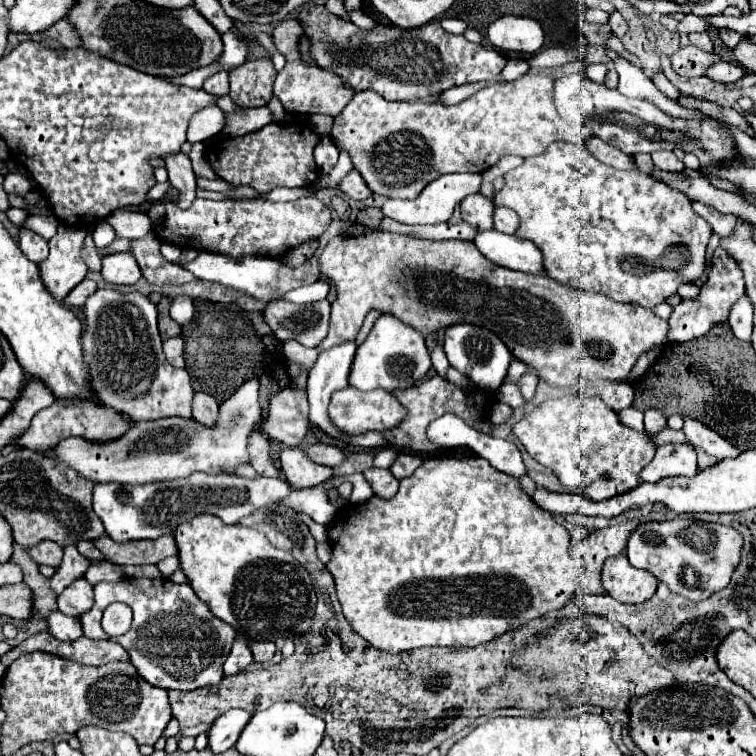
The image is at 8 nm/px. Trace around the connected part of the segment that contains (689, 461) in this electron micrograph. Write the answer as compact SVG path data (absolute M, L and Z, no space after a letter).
M689 442L663 444L657 448L655 458L641 470L643 482L657 482L667 476L695 476L697 452Z

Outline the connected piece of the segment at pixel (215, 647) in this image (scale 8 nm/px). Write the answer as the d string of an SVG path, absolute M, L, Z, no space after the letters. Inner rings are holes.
M121 578L119 582L97 582L93 586L93 590L95 590L93 608L79 616L83 634L91 640L111 640L111 642L121 644L129 652L131 664L151 686L187 692L187 690L197 690L197 688L205 688L205 686L217 686L217 682L223 680L223 662L225 662L237 634L229 624L217 620L211 614L209 606L205 606L205 602L201 602L201 598L197 598L195 590L189 584L173 584L171 580L165 580L165 578L157 578L157 580ZM113 602L123 602L133 610L133 624L131 624L129 632L125 632L123 636L117 636L117 638L107 636L105 630L101 628L103 610Z

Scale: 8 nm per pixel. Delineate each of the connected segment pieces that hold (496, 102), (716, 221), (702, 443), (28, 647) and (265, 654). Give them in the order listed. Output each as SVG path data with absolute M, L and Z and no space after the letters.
M525 74L521 78L517 78L515 82L507 82L507 84L497 84L497 86L489 86L489 88L483 88L481 92L473 94L471 98L455 104L455 106L445 106L441 102L389 102L385 98L381 98L379 94L375 92L357 92L353 96L353 100L343 108L343 112L339 116L335 116L335 124L333 124L333 132L331 132L331 140L333 144L339 148L339 150L345 150L349 156L351 156L351 162L353 162L353 168L365 178L367 186L371 188L371 192L375 194L383 194L383 196L389 196L389 198L417 198L421 194L421 190L435 178L443 176L443 174L451 174L451 172L485 172L487 168L491 168L493 164L497 164L497 160L505 154L513 154L513 156L537 156L541 152L545 152L545 148L551 144L551 142L585 142L593 136L591 128L585 124L585 122L577 122L577 124L567 124L559 118L559 114L555 112L555 106L553 106L553 78L545 76L545 74Z
M693 202L693 210L697 214L701 214L701 218L705 218L709 222L709 226L713 228L713 232L717 236L729 236L729 234L733 234L733 228L735 228L735 222L737 222L733 216L719 214L719 212L715 212L709 206L699 204L699 202Z
M689 416L685 418L683 432L693 446L703 448L709 456L715 456L719 460L739 456L739 448L735 448L731 442L727 442L723 436L719 436L715 430L711 430L709 426L705 426L695 418L689 418Z
M39 632L39 634L33 634L29 636L27 640L23 640L21 644L17 644L13 650L9 650L7 654L1 656L1 664L9 666L11 662L15 662L21 654L27 654L27 652L35 652L35 650L43 650L43 652L49 652L49 654L57 654L57 646L59 646L59 640L53 638L49 632Z
M249 642L249 648L253 652L255 662L267 662L275 654L275 644L273 642Z

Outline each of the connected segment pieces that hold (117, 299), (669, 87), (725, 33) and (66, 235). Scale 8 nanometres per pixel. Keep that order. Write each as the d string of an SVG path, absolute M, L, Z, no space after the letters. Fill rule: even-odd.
M105 288L105 290L97 290L87 298L83 312L85 312L83 352L85 352L85 362L91 370L91 388L99 394L99 400L105 406L121 414L127 414L133 422L159 420L167 416L191 418L191 398L193 398L191 378L185 368L169 366L161 350L161 338L157 330L157 308L153 302L149 302L147 296L139 292L121 294L111 288ZM145 376L155 376L147 394L145 394Z
M658 72L654 74L652 78L655 86L663 92L663 94L667 94L669 98L673 98L673 100L677 100L677 96L679 96L679 90L667 80L667 76L664 75L663 72Z
M721 28L719 35L725 46L729 49L735 48L735 46L742 40L741 34L727 28Z
M59 224L57 234L49 240L49 258L39 264L43 284L55 298L63 300L77 284L87 276L87 264L83 260L83 228L71 228Z

